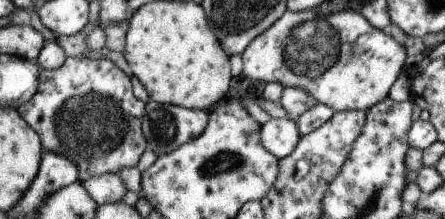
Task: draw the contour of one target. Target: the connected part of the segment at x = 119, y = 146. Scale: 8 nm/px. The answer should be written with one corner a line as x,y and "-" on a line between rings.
78,55
66,57
56,70
39,69
36,92
23,104
17,113
38,135
43,153
54,153
67,158
77,168
77,180
106,173
119,173
122,169
136,166
140,154
145,150
141,131
144,103
134,97
129,77
109,59
90,59

